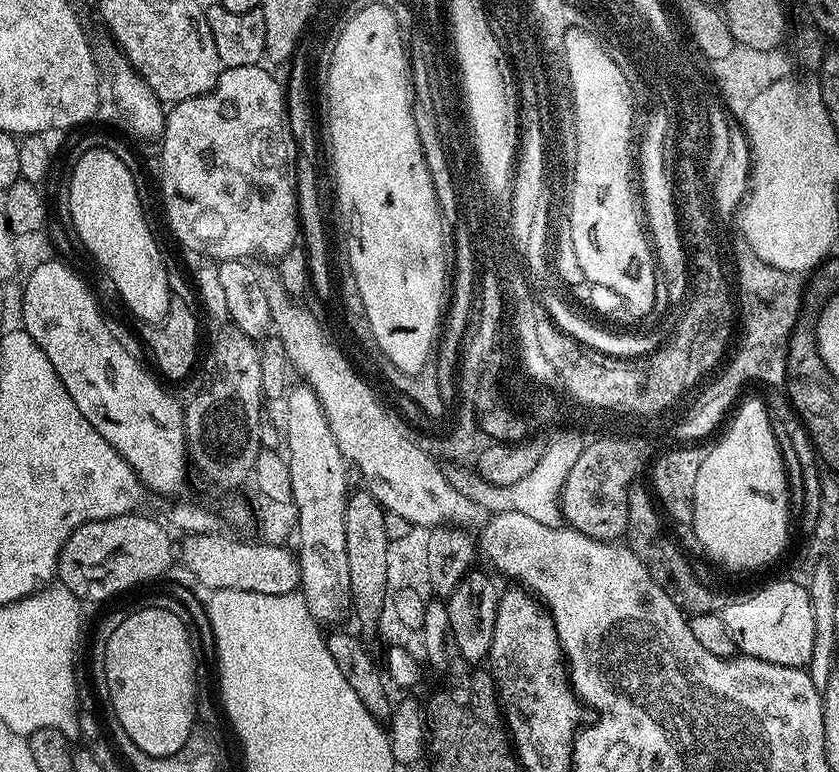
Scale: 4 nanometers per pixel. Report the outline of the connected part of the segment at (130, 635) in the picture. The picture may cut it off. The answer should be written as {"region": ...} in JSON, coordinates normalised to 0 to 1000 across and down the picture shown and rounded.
{"region":[[[167,788],[167,798],[157,798],[157,803],[153,803],[153,808],[148,808],[148,813],[143,813],[138,824],[133,824],[133,834],[129,834],[126,903],[133,911],[132,926],[138,929],[145,944],[154,952],[155,961],[160,961],[164,972],[180,979],[201,979],[222,966],[236,933],[234,850],[236,851],[236,845],[222,803],[201,790],[170,793]]]}

